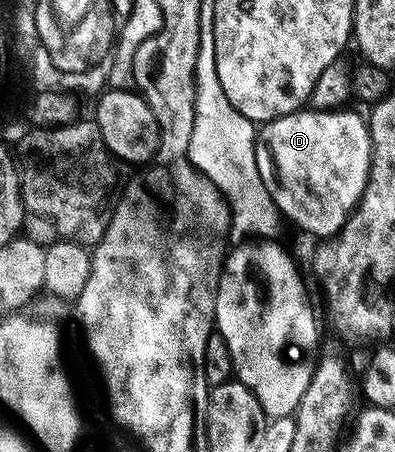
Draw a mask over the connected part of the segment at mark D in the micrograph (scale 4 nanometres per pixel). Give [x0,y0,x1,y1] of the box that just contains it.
[259,108,373,239]

